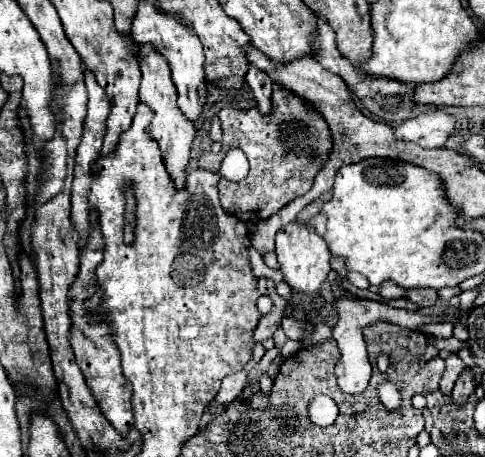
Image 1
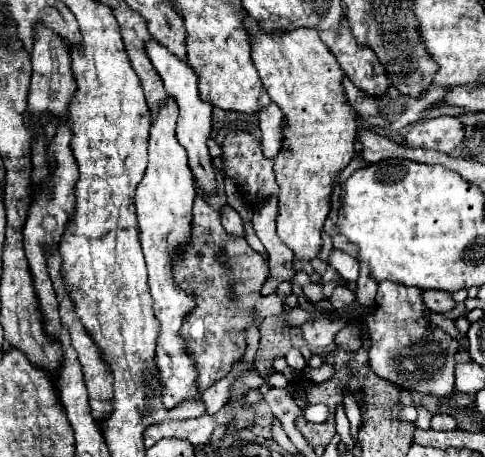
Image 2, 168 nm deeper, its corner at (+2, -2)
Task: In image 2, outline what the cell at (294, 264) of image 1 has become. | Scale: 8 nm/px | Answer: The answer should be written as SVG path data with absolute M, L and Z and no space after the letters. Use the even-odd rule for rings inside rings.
M246 17L246 27L250 31L250 41L252 41L252 61L258 69L262 85L268 91L270 99L282 109L286 121L286 129L282 135L282 149L274 159L274 173L280 187L278 217L276 217L278 237L284 245L288 245L296 253L296 257L310 261L320 253L320 245L322 245L320 231L330 213L332 183L338 171L342 171L356 155L354 139L358 131L358 117L342 89L342 81L346 75L342 73L338 61L334 61L330 49L326 49L326 45L320 41L316 29L292 29L288 33L276 35L276 33L262 31L258 23L250 17Z

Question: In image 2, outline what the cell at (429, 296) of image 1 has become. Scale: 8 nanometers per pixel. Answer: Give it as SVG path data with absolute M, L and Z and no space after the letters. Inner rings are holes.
M430 289L424 293L424 303L434 313L446 313L446 311L452 311L456 307L456 301L452 299L450 293L442 293L436 289Z

